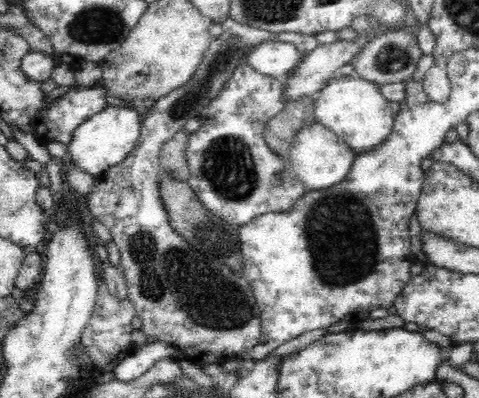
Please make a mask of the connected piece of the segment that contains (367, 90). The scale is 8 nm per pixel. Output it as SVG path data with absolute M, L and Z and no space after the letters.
M334 75L318 98L314 99L313 117L315 123L333 131L338 139L345 141L356 154L374 150L384 143L395 123L395 114L389 101L375 83L344 75Z

